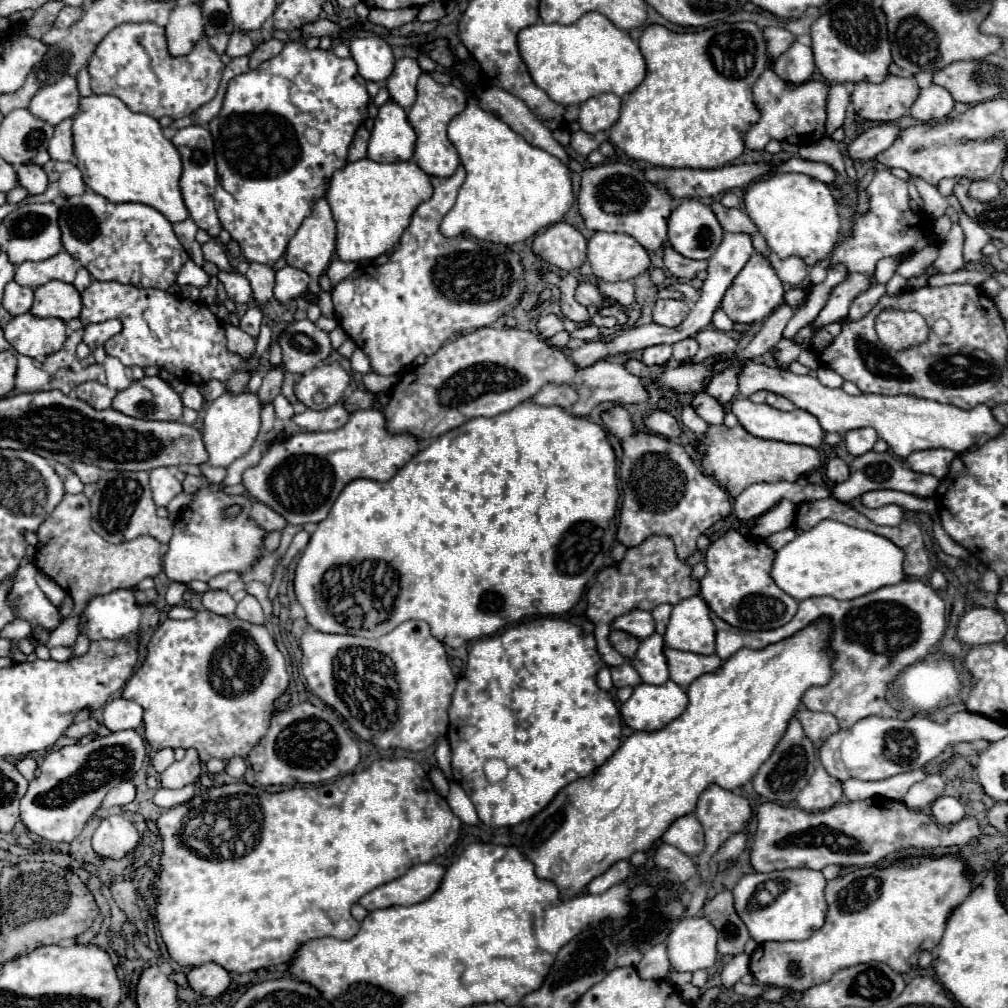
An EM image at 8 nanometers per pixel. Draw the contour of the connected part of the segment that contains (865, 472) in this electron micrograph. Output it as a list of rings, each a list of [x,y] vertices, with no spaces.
[[[866,452],[866,454],[858,456],[858,458],[850,464],[850,478],[848,478],[846,482],[842,482],[842,484],[836,484],[834,490],[832,490],[832,496],[834,496],[836,500],[840,500],[840,502],[850,502],[850,500],[860,498],[864,492],[870,492],[870,490],[884,490],[884,488],[908,492],[908,494],[914,494],[914,496],[934,496],[938,484],[940,484],[940,480],[938,480],[936,476],[926,476],[926,474],[914,472],[914,470],[906,468],[900,458],[890,456],[888,452],[884,452],[884,454]]]

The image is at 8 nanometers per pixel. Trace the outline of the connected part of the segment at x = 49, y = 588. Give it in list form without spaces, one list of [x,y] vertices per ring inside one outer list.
[[[38,572],[38,586],[42,588],[42,592],[46,594],[46,598],[52,604],[62,604],[62,600],[66,598],[66,592],[62,588],[58,588],[58,584],[54,584],[54,580],[50,580],[46,574]]]

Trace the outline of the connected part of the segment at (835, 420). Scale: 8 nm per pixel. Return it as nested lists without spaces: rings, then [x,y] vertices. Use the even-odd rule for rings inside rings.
[[[750,360],[742,368],[742,380],[738,380],[738,396],[750,398],[758,390],[768,390],[788,398],[796,408],[810,412],[818,418],[824,432],[846,434],[854,428],[874,428],[882,440],[888,442],[890,450],[906,458],[914,450],[928,448],[950,448],[958,454],[966,452],[972,444],[986,444],[990,438],[998,436],[1004,426],[1000,426],[990,408],[980,404],[972,410],[960,410],[950,404],[940,404],[934,400],[924,400],[916,396],[880,396],[880,394],[858,394],[850,396],[842,388],[826,388],[814,376],[792,374],[788,368],[772,368],[768,364]]]

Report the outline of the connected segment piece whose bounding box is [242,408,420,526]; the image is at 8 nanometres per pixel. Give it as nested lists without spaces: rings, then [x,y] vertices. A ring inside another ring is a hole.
[[[358,410],[338,430],[298,432],[286,442],[272,444],[260,464],[244,472],[242,484],[250,496],[282,514],[288,524],[318,524],[328,516],[334,500],[348,482],[356,478],[386,482],[418,452],[420,440],[410,434],[388,432],[386,418],[380,410]]]

